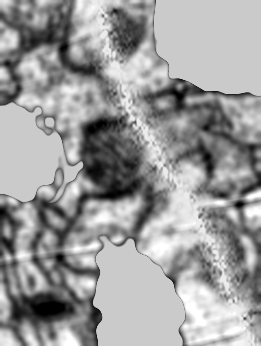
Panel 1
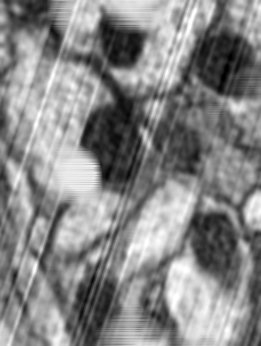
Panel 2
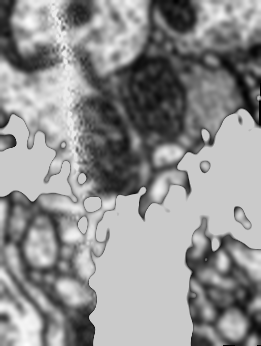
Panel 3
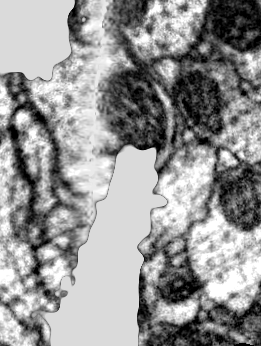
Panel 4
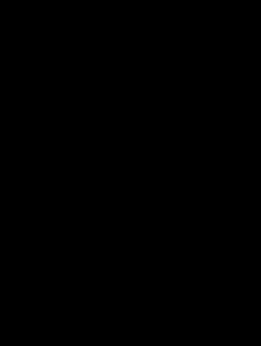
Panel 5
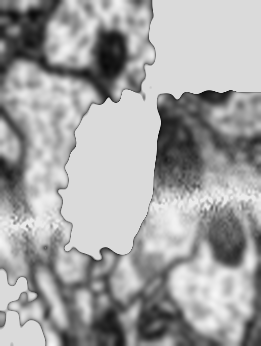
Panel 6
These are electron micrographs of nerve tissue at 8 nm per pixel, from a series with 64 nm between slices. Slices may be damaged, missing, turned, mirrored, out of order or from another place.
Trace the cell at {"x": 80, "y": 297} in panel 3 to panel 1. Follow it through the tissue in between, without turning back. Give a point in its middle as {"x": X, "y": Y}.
{"x": 84, "y": 286}

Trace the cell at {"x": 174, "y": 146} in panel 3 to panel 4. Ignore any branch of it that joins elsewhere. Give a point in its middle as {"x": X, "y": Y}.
{"x": 226, "y": 160}

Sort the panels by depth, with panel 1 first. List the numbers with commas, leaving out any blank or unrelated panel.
1, 2, 4, 6, 3

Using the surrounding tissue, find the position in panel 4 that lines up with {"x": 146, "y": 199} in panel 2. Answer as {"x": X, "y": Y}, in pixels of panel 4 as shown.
{"x": 168, "y": 162}

